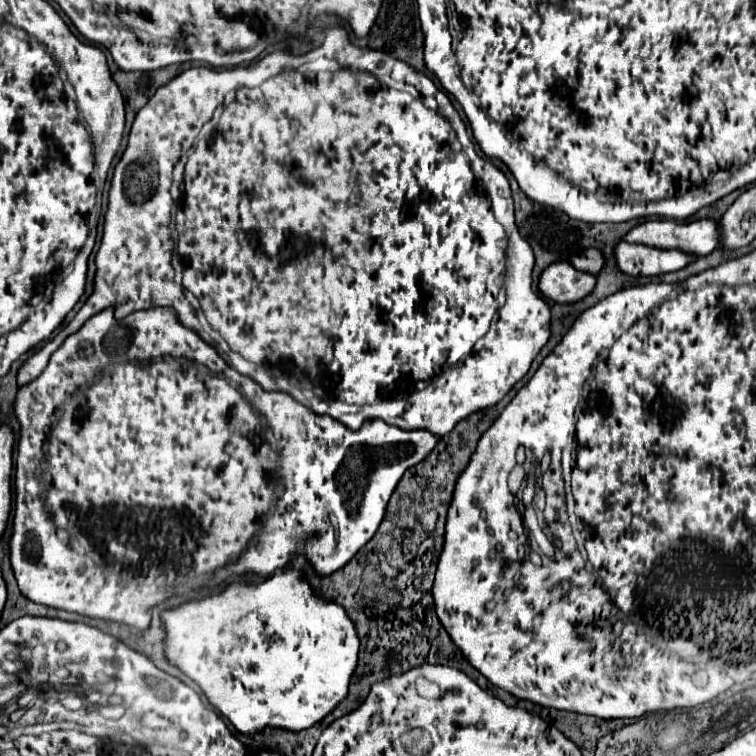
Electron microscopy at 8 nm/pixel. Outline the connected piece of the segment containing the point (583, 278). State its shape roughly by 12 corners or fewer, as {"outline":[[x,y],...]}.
{"outline":[[569,261],[549,265],[539,281],[545,297],[575,303],[593,293],[595,275]]}

